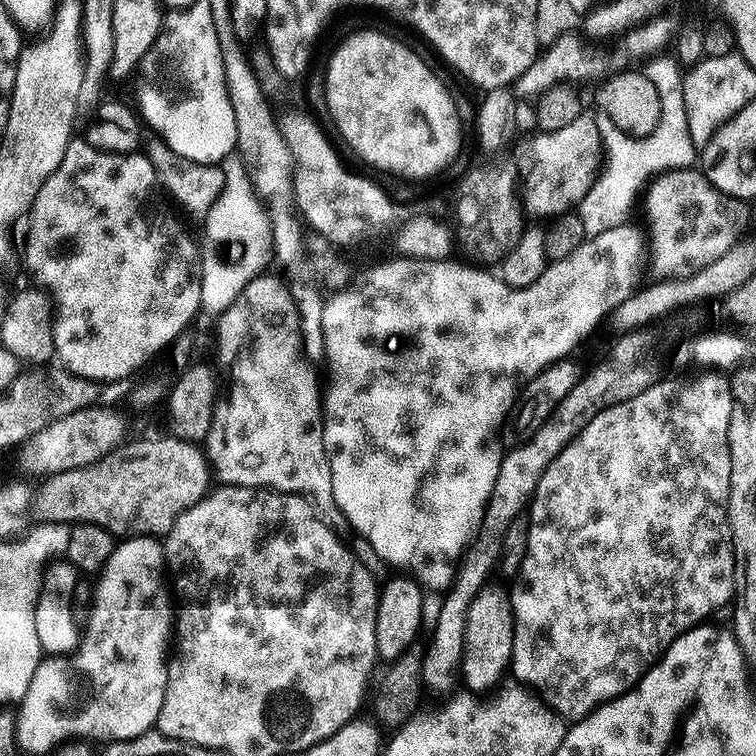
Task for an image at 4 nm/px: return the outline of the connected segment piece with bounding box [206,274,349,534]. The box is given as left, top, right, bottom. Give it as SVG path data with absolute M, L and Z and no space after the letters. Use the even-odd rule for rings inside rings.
M261 274L251 280L238 294L238 298L226 311L219 313L216 324L216 332L220 335L220 348L226 355L232 356L232 389L228 392L228 397L221 399L217 403L216 409L212 411L212 425L208 431L206 441L206 455L211 467L217 477L221 476L224 484L237 484L249 490L271 490L273 492L295 492L298 496L310 498L310 503L316 509L321 520L332 527L338 534L349 531L348 520L340 512L340 508L334 502L334 486L332 485L332 475L330 474L330 462L328 452L324 449L324 416L322 415L322 386L316 381L316 374L310 368L310 362L304 355L302 346L302 334L300 333L300 319L294 298L290 294L285 277L268 276Z

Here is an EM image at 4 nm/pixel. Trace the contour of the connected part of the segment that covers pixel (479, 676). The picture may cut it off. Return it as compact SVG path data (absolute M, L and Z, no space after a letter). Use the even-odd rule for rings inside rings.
M486 586L476 595L474 602L470 604L466 618L460 676L462 684L468 687L465 689L472 694L488 691L491 693L501 683L499 680L503 678L504 672L506 676L512 663L512 647L514 646L512 602L505 593L503 596L498 589L492 587Z

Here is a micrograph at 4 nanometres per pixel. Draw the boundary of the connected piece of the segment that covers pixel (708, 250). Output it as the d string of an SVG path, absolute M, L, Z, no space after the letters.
M695 167L665 172L658 176L649 187L646 198L649 198L647 233L654 236L656 246L656 268L664 278L689 276L722 258L741 239L740 231L748 220L745 201L735 200L732 196L719 192L703 171Z

